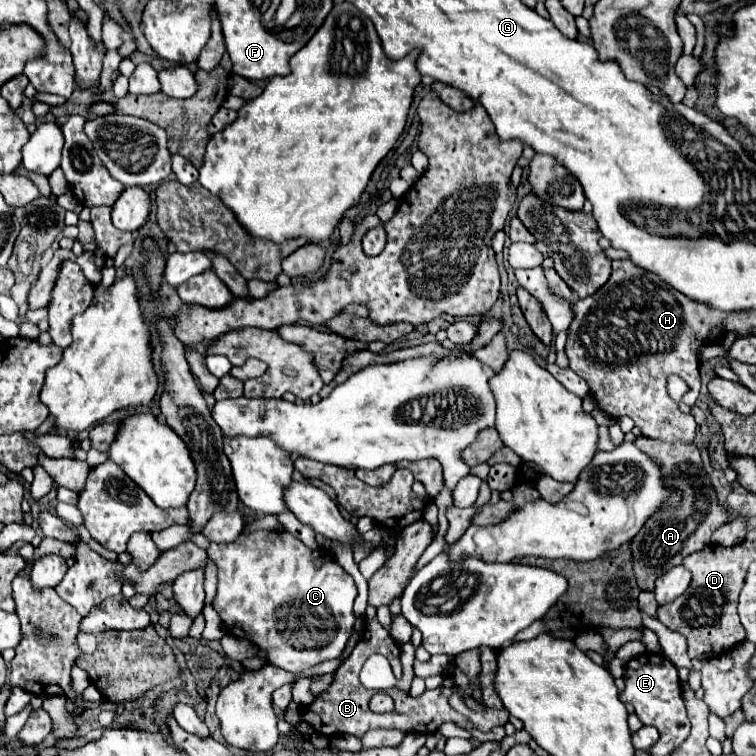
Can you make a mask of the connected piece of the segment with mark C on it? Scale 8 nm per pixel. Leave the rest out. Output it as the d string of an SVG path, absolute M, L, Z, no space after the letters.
M255 531L251 535L241 535L233 543L211 545L207 555L219 569L213 609L219 613L229 635L253 641L263 653L267 653L271 665L295 675L341 655L349 635L353 633L353 601L357 597L357 587L353 577L337 561L309 549L287 531Z

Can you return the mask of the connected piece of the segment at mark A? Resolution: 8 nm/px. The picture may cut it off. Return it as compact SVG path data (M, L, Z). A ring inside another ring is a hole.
M639 435L635 437L635 445L663 463L663 471L671 473L675 485L683 489L683 507L679 507L679 511L661 511L655 519L651 519L651 523L647 523L647 527L643 527L641 535L631 541L637 585L641 589L653 589L657 577L681 565L681 561L693 551L699 551L711 543L713 531L727 523L729 511L717 503L717 493L703 469L699 449L693 443L663 443Z

